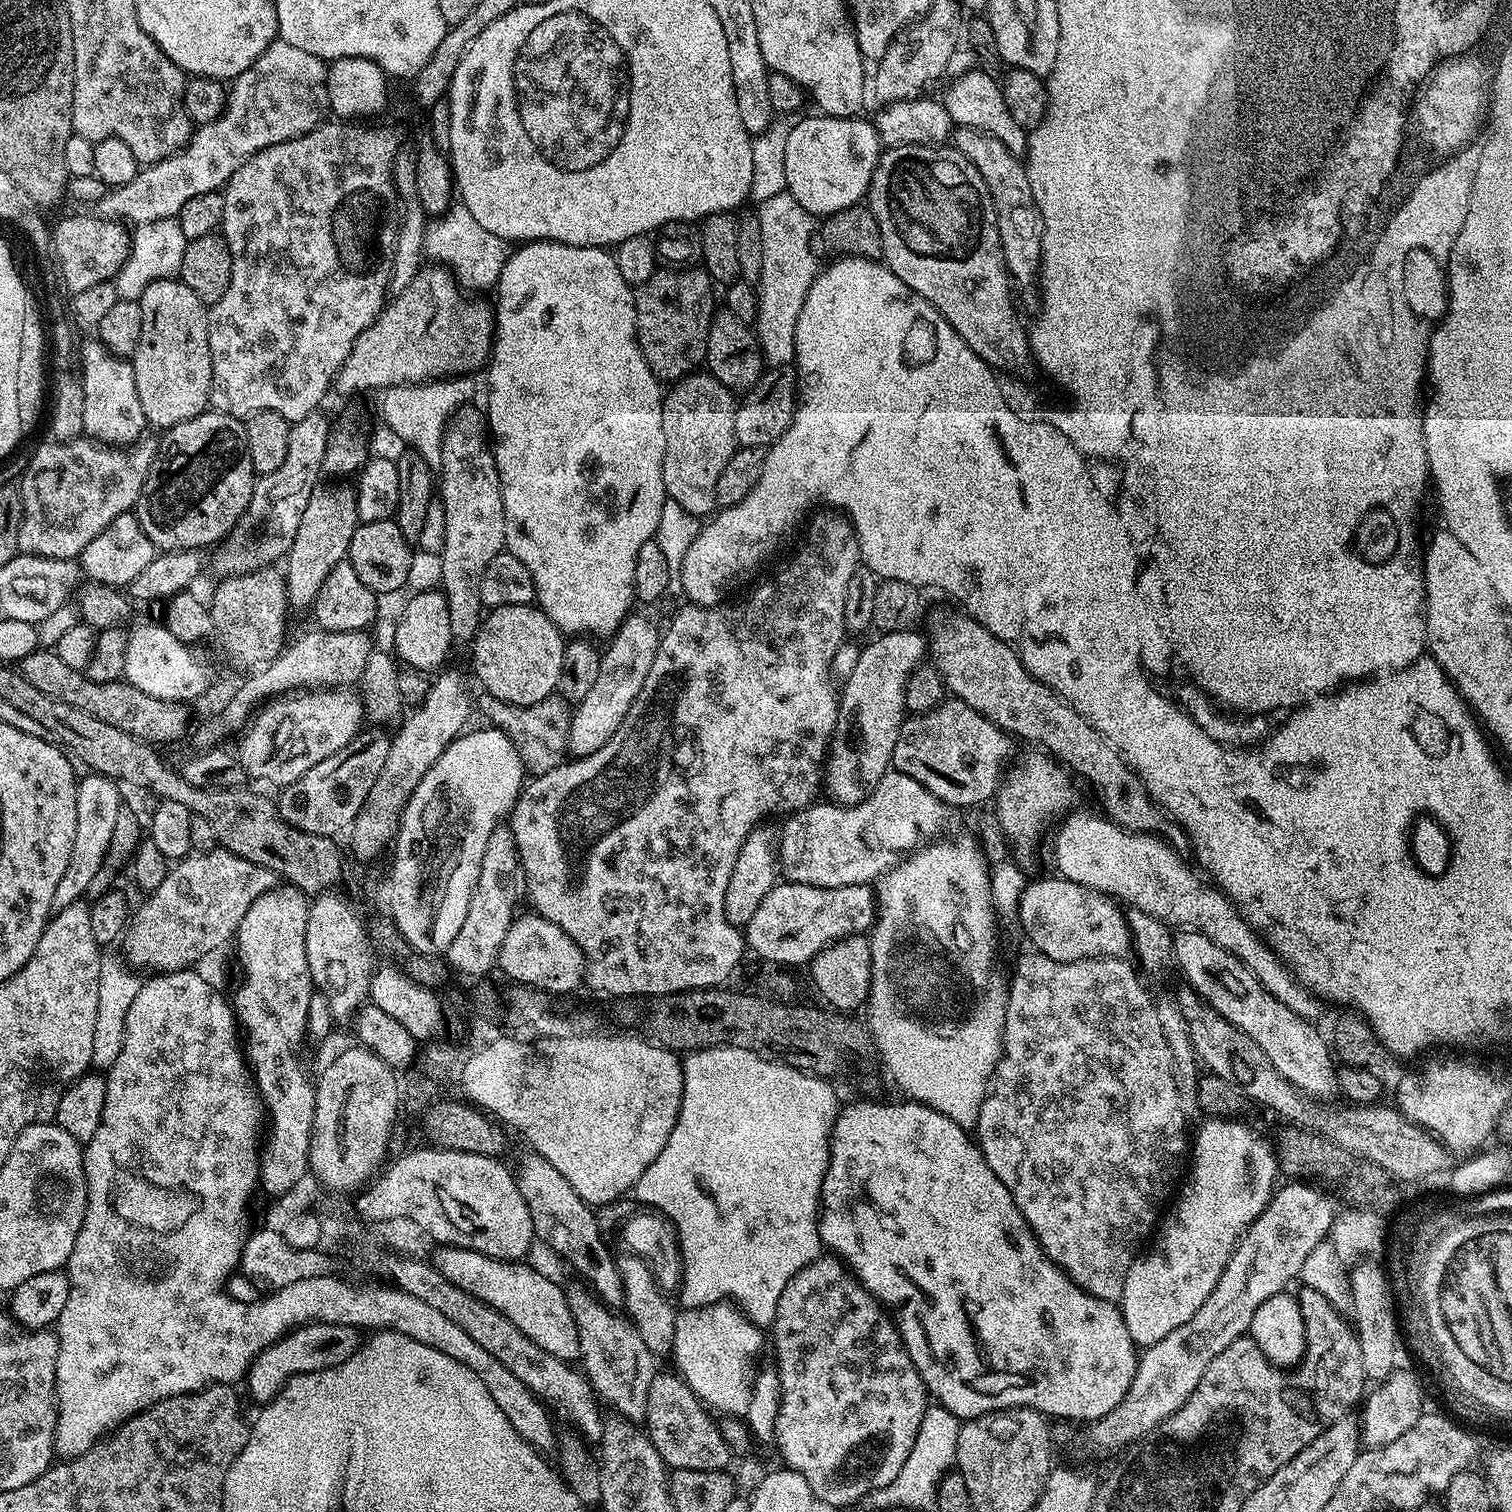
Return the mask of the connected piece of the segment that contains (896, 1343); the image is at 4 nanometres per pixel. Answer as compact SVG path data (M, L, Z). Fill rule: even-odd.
M821 1254L809 1262L790 1282L786 1282L786 1290L782 1290L782 1298L778 1298L776 1317L770 1325L770 1344L776 1347L776 1361L774 1367L780 1379L780 1405L778 1406L774 1445L780 1451L785 1465L806 1478L815 1499L822 1505L829 1504L832 1508L844 1508L847 1504L856 1504L863 1496L879 1493L881 1488L890 1486L898 1470L902 1470L902 1462L906 1462L906 1454L914 1444L922 1414L930 1403L929 1393L926 1391L922 1378L918 1374L914 1362L910 1362L908 1351L900 1340L900 1333L890 1319L889 1313L882 1307L880 1301L875 1300L867 1292L859 1280L848 1271L843 1260L831 1255Z

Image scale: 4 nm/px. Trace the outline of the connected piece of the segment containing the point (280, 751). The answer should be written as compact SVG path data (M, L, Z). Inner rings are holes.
M348 686L293 690L267 701L238 736L238 759L245 773L277 786L293 784L310 766L318 766L322 758L342 750L360 733L363 725L360 723L366 720L361 693L352 691L356 690Z

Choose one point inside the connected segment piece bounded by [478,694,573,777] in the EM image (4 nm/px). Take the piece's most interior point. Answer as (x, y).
(540, 731)

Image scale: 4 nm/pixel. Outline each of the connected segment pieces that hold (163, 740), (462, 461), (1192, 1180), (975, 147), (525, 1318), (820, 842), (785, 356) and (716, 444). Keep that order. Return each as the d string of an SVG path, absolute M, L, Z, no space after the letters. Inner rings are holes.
M44 647L37 648L18 661L18 670L26 682L42 690L42 694L50 694L50 698L58 698L58 702L66 702L69 706L78 706L78 710L86 710L94 714L94 718L102 718L102 722L110 722L110 726L118 726L118 730L126 730L126 734L150 745L172 744L182 739L188 728L187 703L142 694L142 690L123 679L99 684L88 677L87 671L68 666L55 651Z
M465 406L448 421L442 438L442 454L438 465L438 500L444 503L444 549L440 552L440 584L439 587L446 598L446 606L450 610L450 634L453 641L471 641L480 629L482 605L482 574L486 574L486 566L494 562L498 553L505 551L504 535L506 534L506 518L504 503L500 493L500 479L496 456L492 452L490 433L486 427L486 416L473 406Z
M1208 1118L1190 1140L1190 1160L1188 1177L1180 1188L1180 1193L1171 1201L1170 1207L1163 1213L1150 1243L1133 1260L1124 1279L1122 1294L1118 1301L1121 1318L1125 1322L1133 1344L1146 1349L1154 1342L1162 1342L1170 1330L1178 1330L1210 1298L1210 1290L1218 1282L1226 1262L1241 1236L1262 1214L1262 1210L1272 1198L1278 1175L1277 1149L1273 1141L1268 1141L1256 1128L1243 1124L1238 1118Z
M957 127L951 133L950 140L956 149L966 154L966 158L970 158L970 162L974 162L978 174L982 174L982 182L986 182L986 190L990 190L990 198L996 211L1004 265L1011 283L1017 289L1018 287L1035 289L1044 249L1044 223L1042 214L1034 202L1034 194L1030 190L1027 167L1017 156L1010 154L1010 150L1006 150L1006 146L998 142L998 138L985 132Z
M440 1246L435 1250L437 1252L430 1256L430 1263L440 1271L442 1278L489 1304L547 1354L569 1362L579 1361L578 1326L570 1312L567 1291L559 1288L546 1273L531 1268L528 1262L496 1260L469 1248Z
M889 770L875 790L860 804L841 806L835 802L813 803L787 817L784 829L778 832L778 864L789 881L823 888L837 888L843 884L867 884L880 879L905 854L911 854L925 842L931 841L947 818L949 809L926 786L914 782L906 774Z
M787 190L767 198L758 204L761 222L762 268L758 283L760 309L756 315L754 331L764 354L765 365L783 368L796 359L796 323L798 314L806 302L806 294L816 281L818 267L812 253L811 216Z
M700 370L689 374L683 380L677 380L671 385L672 389L664 392L662 406L662 438L666 438L666 450L662 462L662 478L667 499L678 502L682 510L694 514L697 518L708 518L717 507L716 487L718 478L722 475L726 462L737 450L736 435L734 434L734 418L738 403L733 389L722 386L707 371Z

